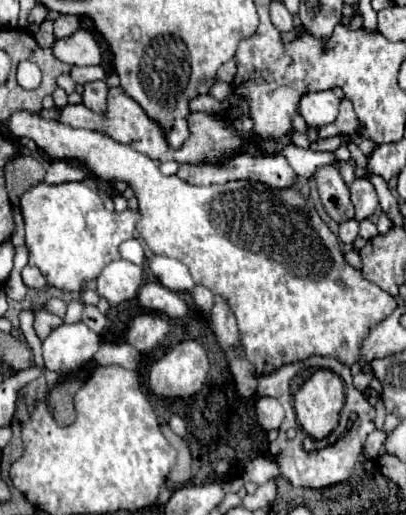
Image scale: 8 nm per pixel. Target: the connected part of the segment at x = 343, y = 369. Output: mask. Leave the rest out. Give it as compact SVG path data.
M309 356L303 360L305 366L323 366L327 370L333 370L335 374L339 374L345 382L345 394L347 394L347 402L345 402L345 408L347 412L359 412L355 424L347 430L347 434L343 434L335 444L323 448L323 450L313 450L313 452L305 452L303 450L303 444L299 444L299 436L291 436L291 432L287 432L287 428L283 428L283 432L279 432L277 440L269 444L269 450L275 458L275 462L279 464L279 470L281 470L281 476L287 478L293 486L301 486L301 488L325 488L325 486L331 486L331 484L339 484L339 482L347 482L351 476L353 476L353 468L355 468L355 462L363 450L363 442L367 438L367 434L371 430L375 430L375 408L367 404L365 396L353 386L353 376L351 376L351 368L341 364L339 360L335 358L329 358L329 356Z

